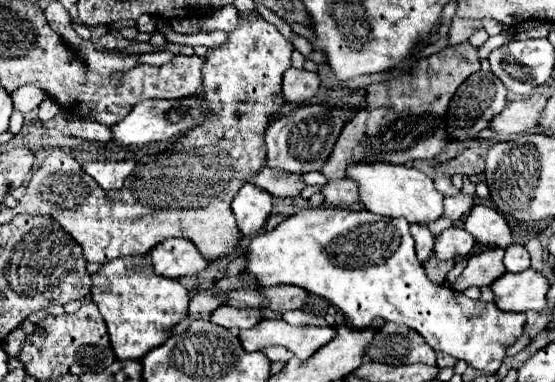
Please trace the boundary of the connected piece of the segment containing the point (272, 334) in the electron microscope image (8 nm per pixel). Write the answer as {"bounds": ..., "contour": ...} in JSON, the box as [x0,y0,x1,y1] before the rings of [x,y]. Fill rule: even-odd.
{"bounds":[239,320,335,360],"contour":[[[261,320],[255,328],[239,332],[239,340],[245,352],[257,352],[267,346],[285,346],[301,360],[307,360],[333,336],[335,336],[333,326],[297,328],[287,324],[285,320]]]}

